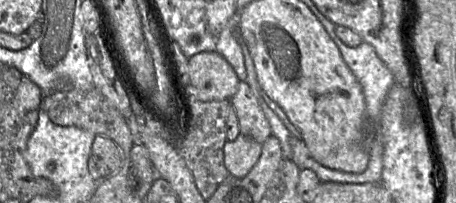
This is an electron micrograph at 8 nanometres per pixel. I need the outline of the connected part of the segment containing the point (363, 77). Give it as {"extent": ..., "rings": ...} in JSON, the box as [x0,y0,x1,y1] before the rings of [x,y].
{"extent":[290,18,395,184],"rings":[[[328,18],[323,21],[327,34],[338,47],[341,56],[349,69],[352,71],[362,87],[366,105],[366,150],[370,156],[367,169],[361,174],[347,173],[339,170],[333,170],[318,163],[310,154],[303,140],[290,136],[290,146],[292,149],[292,161],[302,169],[313,171],[321,182],[335,182],[348,184],[366,184],[381,183],[382,167],[383,167],[383,141],[380,129],[380,113],[387,98],[391,87],[395,83],[395,79],[391,71],[378,57],[375,49],[370,44],[363,41],[359,46],[351,48],[345,45],[335,32],[335,24]]]}

